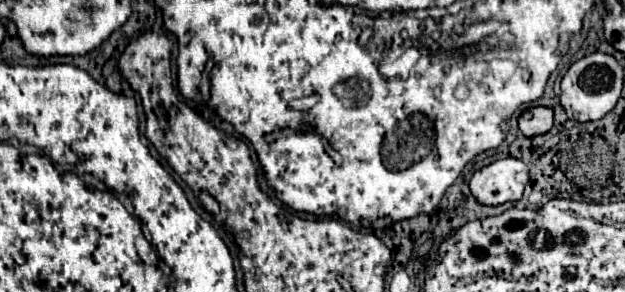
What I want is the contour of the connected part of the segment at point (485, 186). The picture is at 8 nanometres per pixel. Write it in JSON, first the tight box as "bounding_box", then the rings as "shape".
{"bounding_box":[470,158,528,206],"shape":[[[504,158],[474,172],[470,190],[480,204],[498,206],[504,202],[518,202],[528,180],[528,168],[524,162]]]}

